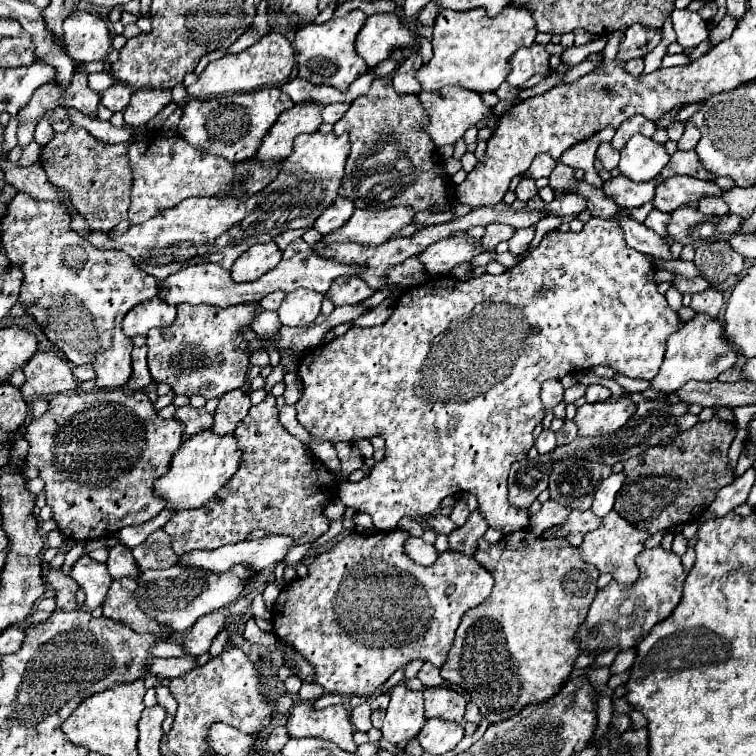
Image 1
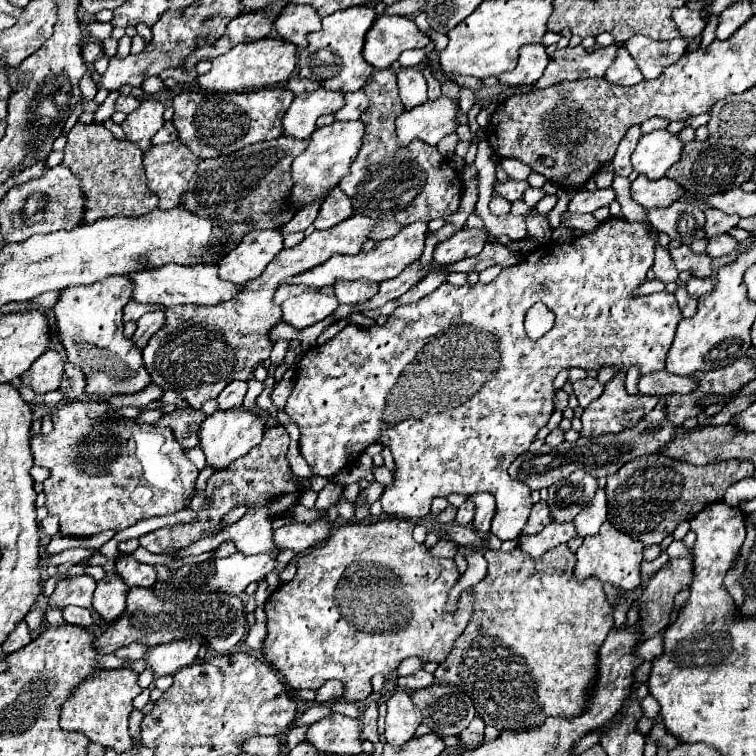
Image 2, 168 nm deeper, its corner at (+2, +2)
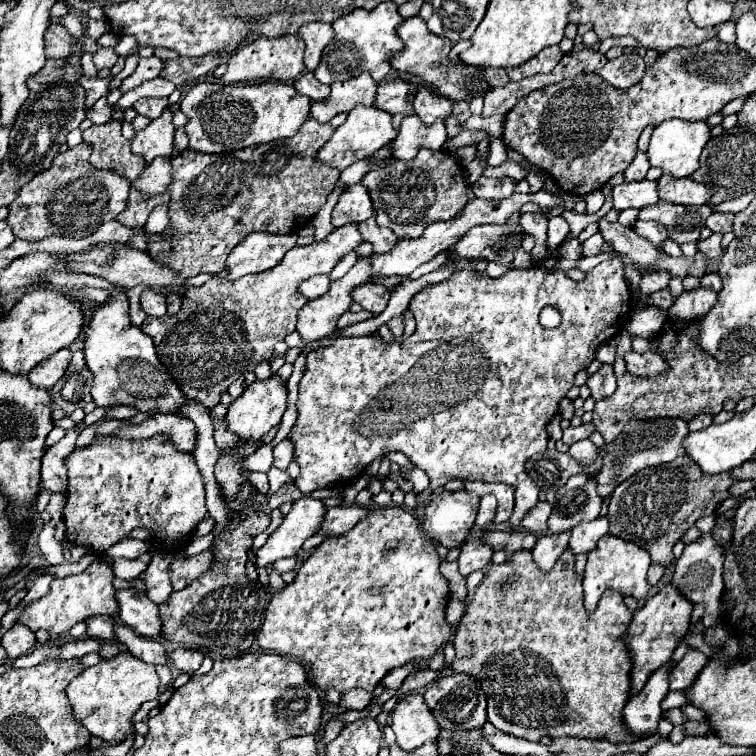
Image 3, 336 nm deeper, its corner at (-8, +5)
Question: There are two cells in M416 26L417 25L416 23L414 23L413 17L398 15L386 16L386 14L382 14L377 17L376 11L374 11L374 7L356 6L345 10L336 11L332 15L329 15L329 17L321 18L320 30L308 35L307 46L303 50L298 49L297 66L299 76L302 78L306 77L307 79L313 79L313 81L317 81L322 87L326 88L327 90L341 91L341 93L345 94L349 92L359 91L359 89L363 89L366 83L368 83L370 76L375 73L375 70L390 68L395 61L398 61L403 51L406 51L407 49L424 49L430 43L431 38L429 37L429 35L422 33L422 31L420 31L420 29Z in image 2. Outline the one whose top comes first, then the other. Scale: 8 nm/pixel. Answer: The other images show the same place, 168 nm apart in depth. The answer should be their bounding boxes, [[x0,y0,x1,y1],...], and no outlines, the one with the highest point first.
[[298,6,376,94],[363,14,431,70]]

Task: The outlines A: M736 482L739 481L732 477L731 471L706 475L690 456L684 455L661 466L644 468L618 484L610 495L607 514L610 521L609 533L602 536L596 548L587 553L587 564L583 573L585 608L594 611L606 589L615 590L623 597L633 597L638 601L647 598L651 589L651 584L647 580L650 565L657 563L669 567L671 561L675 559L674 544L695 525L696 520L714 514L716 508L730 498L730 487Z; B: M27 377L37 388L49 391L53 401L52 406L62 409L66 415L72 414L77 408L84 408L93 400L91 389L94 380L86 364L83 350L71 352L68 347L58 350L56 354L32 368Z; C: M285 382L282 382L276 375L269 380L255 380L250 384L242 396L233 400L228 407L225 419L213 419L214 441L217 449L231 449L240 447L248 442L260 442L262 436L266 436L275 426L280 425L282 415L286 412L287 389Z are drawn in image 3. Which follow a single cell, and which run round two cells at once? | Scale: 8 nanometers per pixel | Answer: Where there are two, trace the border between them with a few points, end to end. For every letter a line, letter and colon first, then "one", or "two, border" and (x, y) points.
A: two, border (609, 533), (637, 543), (647, 552), (652, 562)
B: two, border (73, 352), (66, 370), (48, 390)
C: two, border (225, 419), (224, 426), (242, 443)

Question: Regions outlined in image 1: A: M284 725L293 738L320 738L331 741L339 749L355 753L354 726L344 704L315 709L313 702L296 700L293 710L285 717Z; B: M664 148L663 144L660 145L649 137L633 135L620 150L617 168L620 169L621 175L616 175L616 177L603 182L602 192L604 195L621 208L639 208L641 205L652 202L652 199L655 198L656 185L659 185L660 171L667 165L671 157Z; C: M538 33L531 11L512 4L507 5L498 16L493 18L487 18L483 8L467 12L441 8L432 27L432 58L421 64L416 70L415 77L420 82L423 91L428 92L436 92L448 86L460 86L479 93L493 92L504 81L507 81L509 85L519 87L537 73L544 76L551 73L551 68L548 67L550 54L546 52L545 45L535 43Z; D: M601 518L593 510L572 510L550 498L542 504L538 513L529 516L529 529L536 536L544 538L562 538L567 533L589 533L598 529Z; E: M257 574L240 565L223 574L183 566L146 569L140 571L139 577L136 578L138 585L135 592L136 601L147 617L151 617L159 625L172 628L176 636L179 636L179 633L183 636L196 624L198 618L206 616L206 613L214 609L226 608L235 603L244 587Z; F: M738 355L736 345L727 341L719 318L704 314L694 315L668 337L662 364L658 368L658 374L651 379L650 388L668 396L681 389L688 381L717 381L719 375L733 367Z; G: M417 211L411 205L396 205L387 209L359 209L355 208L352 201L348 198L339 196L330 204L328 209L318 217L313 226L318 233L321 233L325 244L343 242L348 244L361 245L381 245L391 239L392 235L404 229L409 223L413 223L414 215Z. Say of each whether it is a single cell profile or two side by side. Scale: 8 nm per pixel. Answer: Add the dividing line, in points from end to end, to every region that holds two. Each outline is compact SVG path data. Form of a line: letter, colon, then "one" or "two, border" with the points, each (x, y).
A: one
B: two, border (621, 175), (623, 174), (637, 181), (647, 181), (657, 177)
C: two, border (534, 42), (521, 46), (510, 56), (508, 60), (509, 73), (506, 76), (506, 80)
D: two, border (572, 510), (564, 521), (546, 530), (543, 535)
E: one
F: one
G: two, border (355, 208), (344, 224), (323, 236)

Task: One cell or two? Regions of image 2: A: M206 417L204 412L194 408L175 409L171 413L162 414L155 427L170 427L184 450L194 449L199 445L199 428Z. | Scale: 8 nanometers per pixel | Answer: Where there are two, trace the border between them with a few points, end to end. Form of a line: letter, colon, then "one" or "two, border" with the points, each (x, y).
A: one

